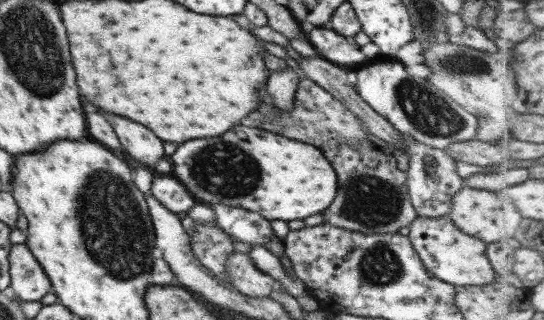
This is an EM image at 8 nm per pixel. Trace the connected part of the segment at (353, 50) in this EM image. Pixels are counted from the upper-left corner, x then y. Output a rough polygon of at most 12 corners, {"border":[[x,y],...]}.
{"border":[[327,26],[304,29],[318,56],[336,66],[367,64],[355,44]]}

